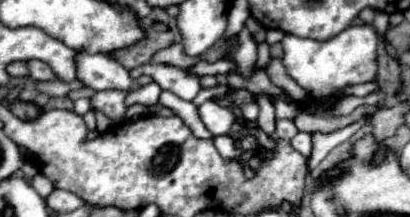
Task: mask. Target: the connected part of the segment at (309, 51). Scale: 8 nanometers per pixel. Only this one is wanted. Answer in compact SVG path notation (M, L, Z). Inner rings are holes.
M370 24L362 26L348 26L338 36L320 42L312 38L298 38L292 34L286 34L282 38L284 46L284 66L288 68L288 74L306 90L312 92L318 100L334 100L334 92L350 86L350 84L362 84L370 82L376 76L376 46L378 46L378 34L376 28Z

